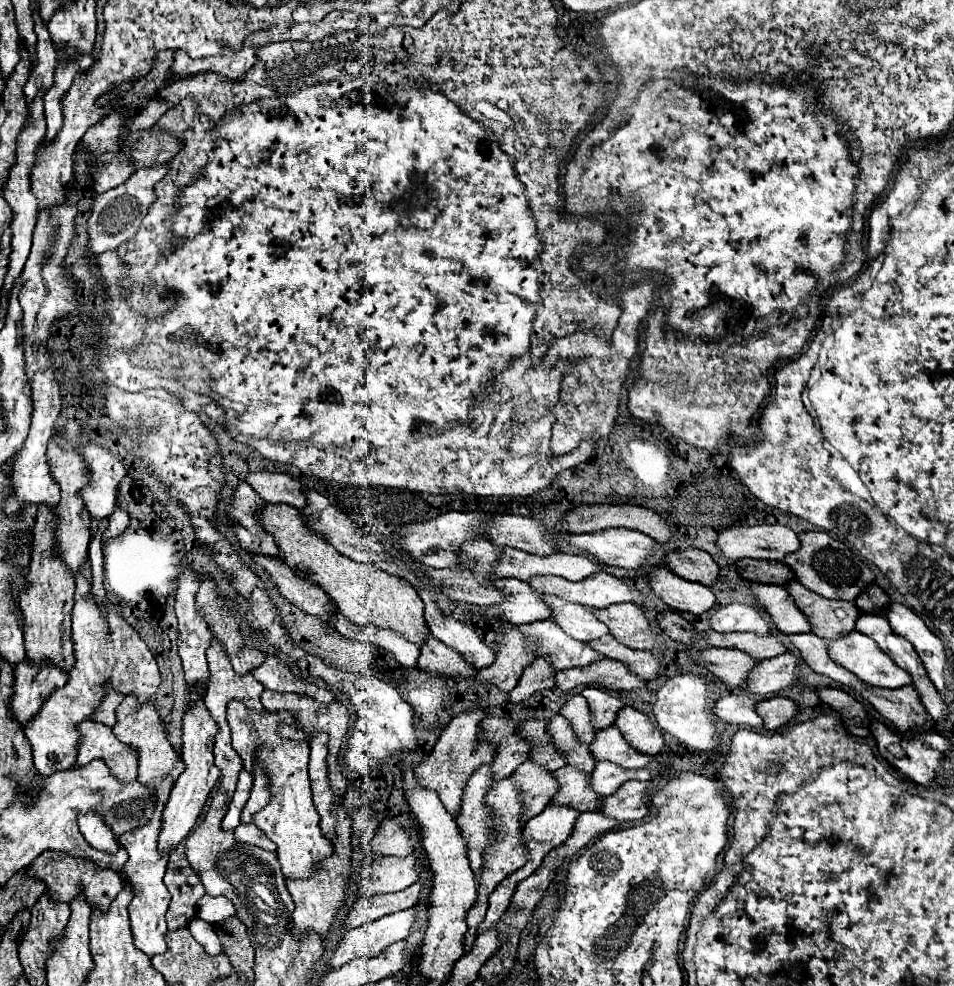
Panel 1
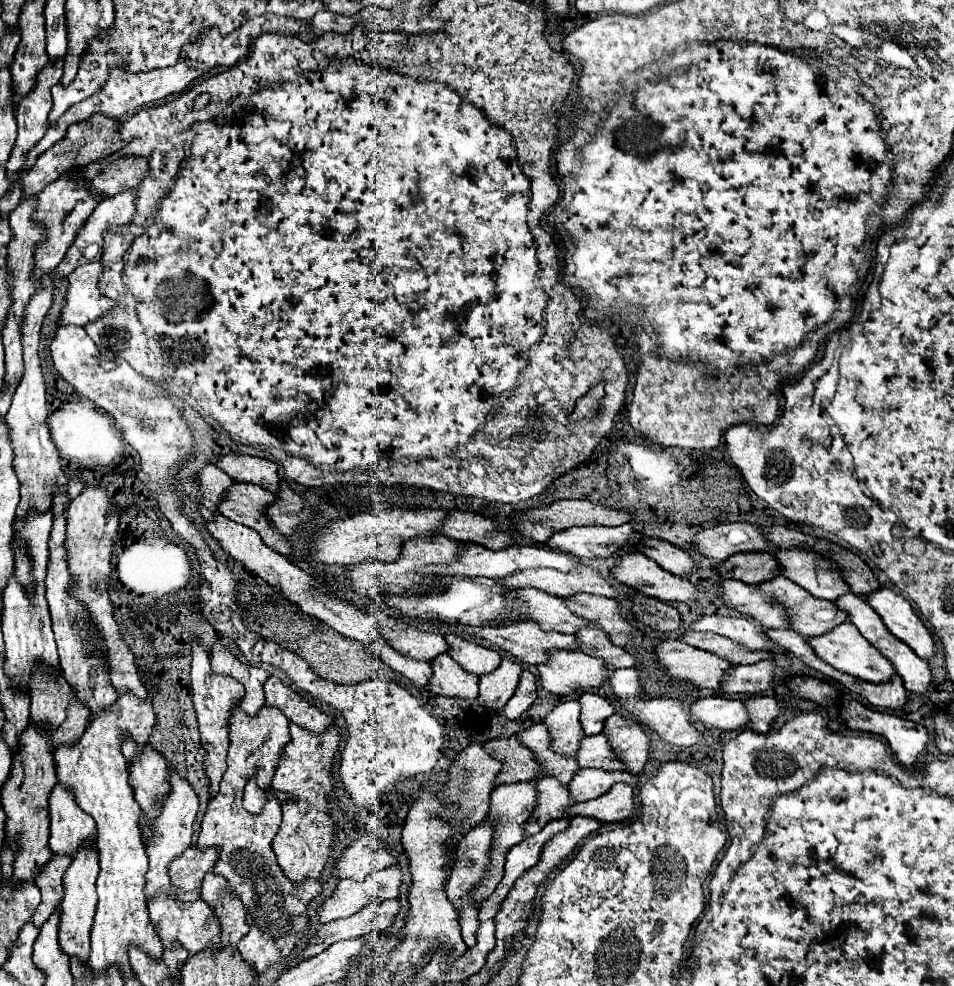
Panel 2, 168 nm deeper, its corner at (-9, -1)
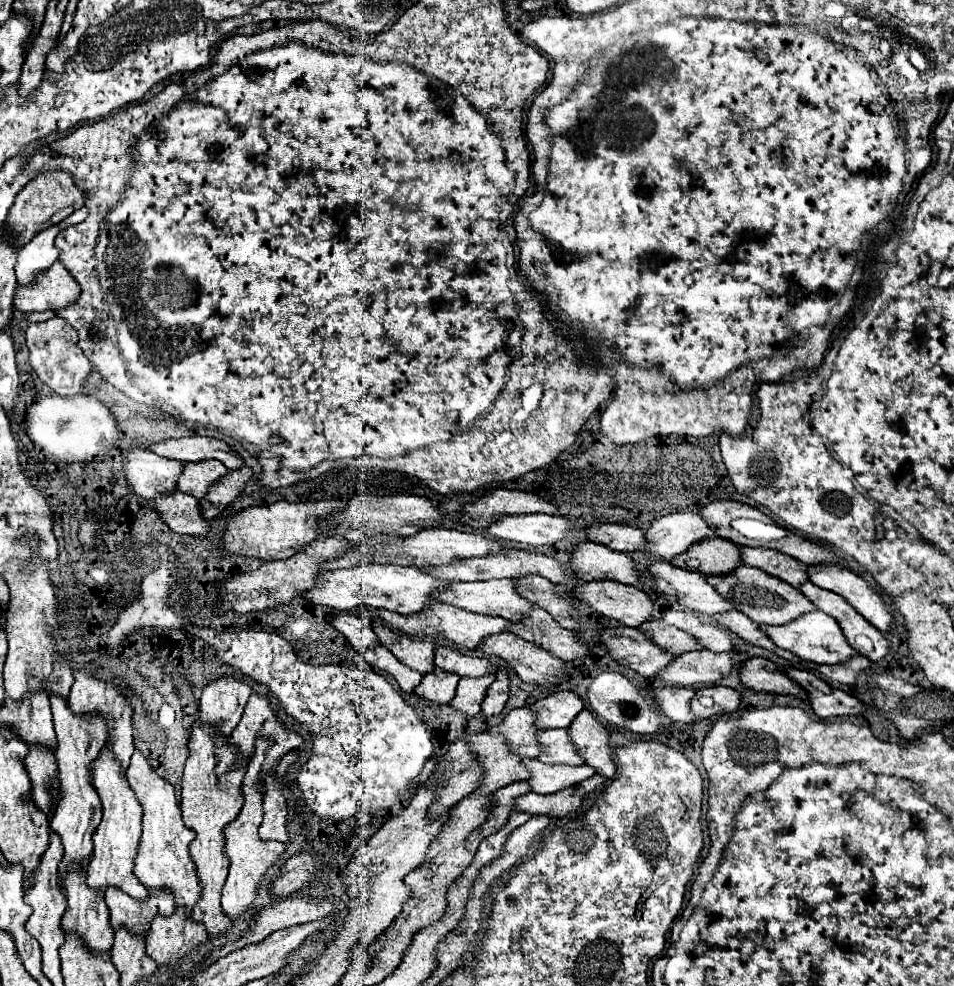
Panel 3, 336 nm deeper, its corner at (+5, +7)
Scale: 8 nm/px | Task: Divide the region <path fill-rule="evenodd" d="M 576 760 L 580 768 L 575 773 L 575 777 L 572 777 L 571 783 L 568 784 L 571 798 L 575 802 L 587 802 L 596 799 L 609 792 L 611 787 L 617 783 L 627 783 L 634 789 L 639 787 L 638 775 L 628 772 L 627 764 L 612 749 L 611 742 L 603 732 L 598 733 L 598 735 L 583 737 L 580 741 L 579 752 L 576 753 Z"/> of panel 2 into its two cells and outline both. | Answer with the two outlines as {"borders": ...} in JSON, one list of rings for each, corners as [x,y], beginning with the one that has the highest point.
{"borders":[[[[603,732],[583,737],[580,741],[579,752],[576,753],[576,760],[580,768],[628,772],[627,764],[612,749],[611,742]]],[[[579,768],[568,784],[575,802],[587,802],[609,792],[617,783],[627,783],[634,789],[639,787],[638,775],[625,771],[605,771],[599,768]]]]}

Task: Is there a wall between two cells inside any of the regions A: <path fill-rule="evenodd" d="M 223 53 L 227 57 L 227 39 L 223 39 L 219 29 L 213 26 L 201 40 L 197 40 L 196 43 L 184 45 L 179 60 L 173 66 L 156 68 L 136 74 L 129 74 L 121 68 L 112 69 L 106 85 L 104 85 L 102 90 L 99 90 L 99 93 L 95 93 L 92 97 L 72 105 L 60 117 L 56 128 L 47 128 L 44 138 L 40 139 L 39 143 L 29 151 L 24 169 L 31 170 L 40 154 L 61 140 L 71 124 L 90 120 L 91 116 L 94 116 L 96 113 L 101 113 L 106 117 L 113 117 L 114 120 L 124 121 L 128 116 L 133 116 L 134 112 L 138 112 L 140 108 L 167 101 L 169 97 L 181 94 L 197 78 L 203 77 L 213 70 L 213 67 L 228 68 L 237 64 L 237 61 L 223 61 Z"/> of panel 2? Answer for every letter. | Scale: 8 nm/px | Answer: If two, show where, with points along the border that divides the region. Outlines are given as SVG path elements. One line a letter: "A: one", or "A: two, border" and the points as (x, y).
A: one

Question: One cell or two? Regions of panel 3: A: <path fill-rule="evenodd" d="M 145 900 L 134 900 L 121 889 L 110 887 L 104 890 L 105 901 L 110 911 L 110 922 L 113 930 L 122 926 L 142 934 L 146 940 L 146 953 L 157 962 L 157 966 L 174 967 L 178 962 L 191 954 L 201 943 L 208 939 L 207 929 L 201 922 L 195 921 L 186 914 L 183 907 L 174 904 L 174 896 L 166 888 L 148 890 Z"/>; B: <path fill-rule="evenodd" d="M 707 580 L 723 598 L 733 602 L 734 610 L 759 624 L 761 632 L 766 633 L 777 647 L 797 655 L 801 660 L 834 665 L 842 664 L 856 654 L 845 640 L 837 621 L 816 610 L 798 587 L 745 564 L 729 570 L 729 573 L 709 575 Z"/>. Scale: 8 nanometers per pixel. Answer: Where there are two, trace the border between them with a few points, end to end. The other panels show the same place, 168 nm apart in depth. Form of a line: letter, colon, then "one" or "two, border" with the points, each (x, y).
A: two, border (176, 906), (171, 914), (167, 916), (158, 915), (151, 922), (146, 936)
B: two, border (815, 610), (804, 612), (784, 624), (759, 625)

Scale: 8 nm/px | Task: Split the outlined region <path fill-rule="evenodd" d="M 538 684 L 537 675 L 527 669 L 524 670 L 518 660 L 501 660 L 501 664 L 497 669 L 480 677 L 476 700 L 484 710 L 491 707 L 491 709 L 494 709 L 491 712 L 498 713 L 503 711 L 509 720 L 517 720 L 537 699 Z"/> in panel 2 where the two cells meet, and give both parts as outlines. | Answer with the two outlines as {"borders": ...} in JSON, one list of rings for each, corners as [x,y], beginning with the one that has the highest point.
{"borders":[[[[501,660],[501,664],[499,664],[497,669],[494,669],[492,673],[487,673],[487,675],[480,677],[478,697],[476,697],[478,704],[480,704],[484,710],[487,710],[487,707],[491,707],[491,709],[494,709],[491,711],[493,713],[503,711],[507,701],[515,694],[522,671],[524,671],[524,669],[518,660]]],[[[527,669],[522,671],[515,694],[507,701],[503,710],[504,715],[509,720],[517,720],[517,718],[522,716],[524,711],[527,711],[531,707],[532,703],[538,697],[538,684],[539,679],[537,675]]]]}

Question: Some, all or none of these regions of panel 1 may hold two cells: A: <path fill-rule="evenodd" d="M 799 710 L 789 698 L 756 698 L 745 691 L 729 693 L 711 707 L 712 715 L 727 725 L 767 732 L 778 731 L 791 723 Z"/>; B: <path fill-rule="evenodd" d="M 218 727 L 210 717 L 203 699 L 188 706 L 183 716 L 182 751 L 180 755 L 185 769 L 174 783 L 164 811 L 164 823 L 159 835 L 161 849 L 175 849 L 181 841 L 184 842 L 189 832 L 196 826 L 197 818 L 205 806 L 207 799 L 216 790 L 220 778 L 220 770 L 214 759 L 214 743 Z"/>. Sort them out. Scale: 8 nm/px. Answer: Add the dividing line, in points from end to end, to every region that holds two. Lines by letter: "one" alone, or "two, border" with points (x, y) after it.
A: two, border (758, 698), (754, 705), (754, 711), (761, 718), (763, 729)
B: one

